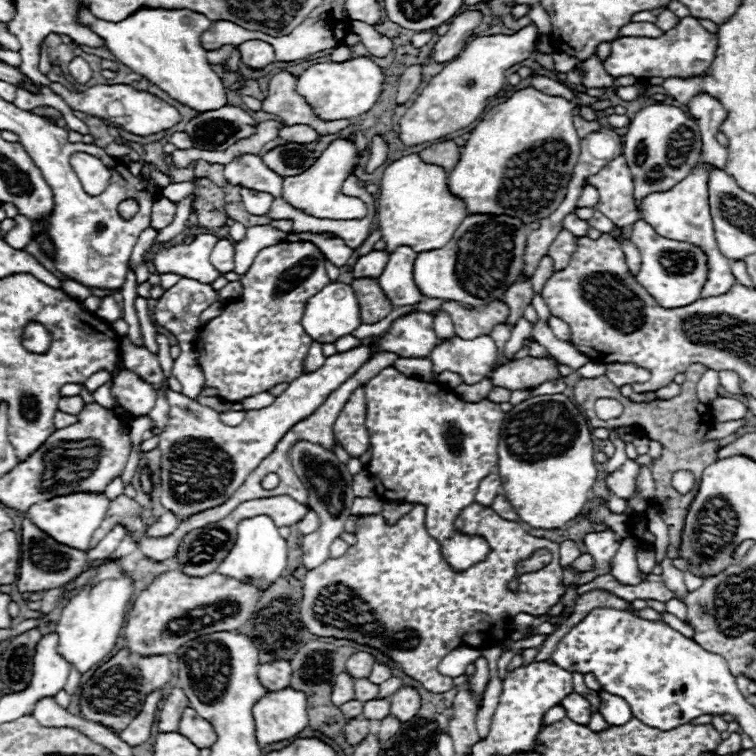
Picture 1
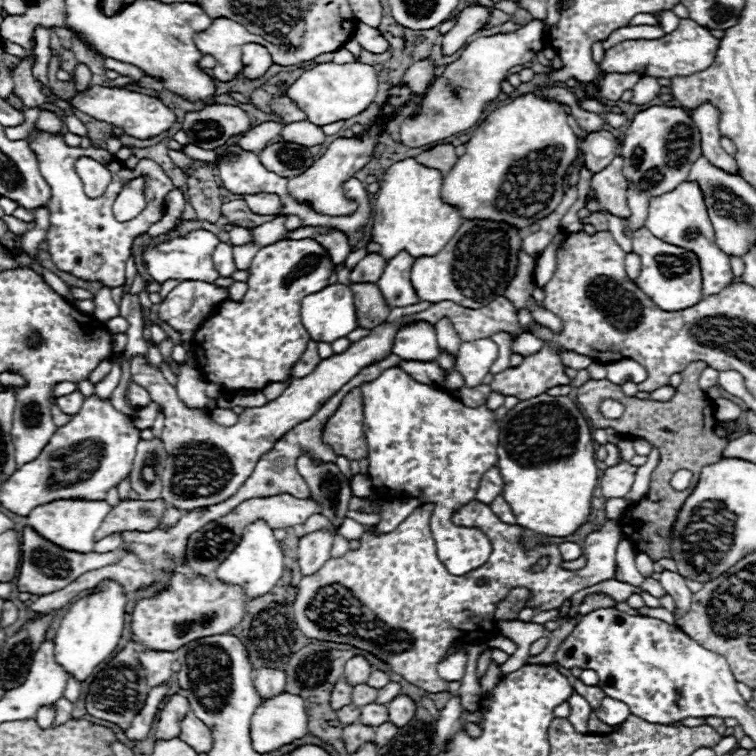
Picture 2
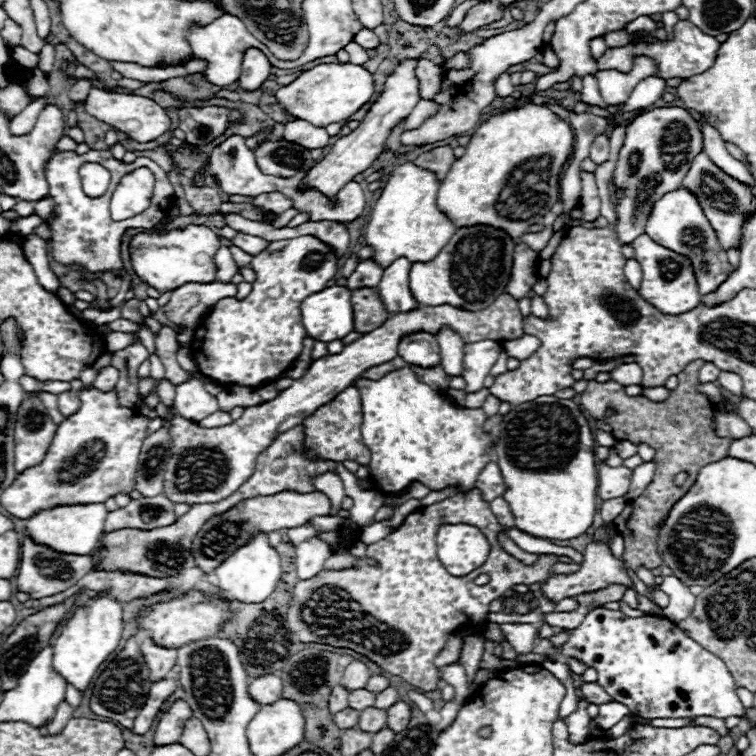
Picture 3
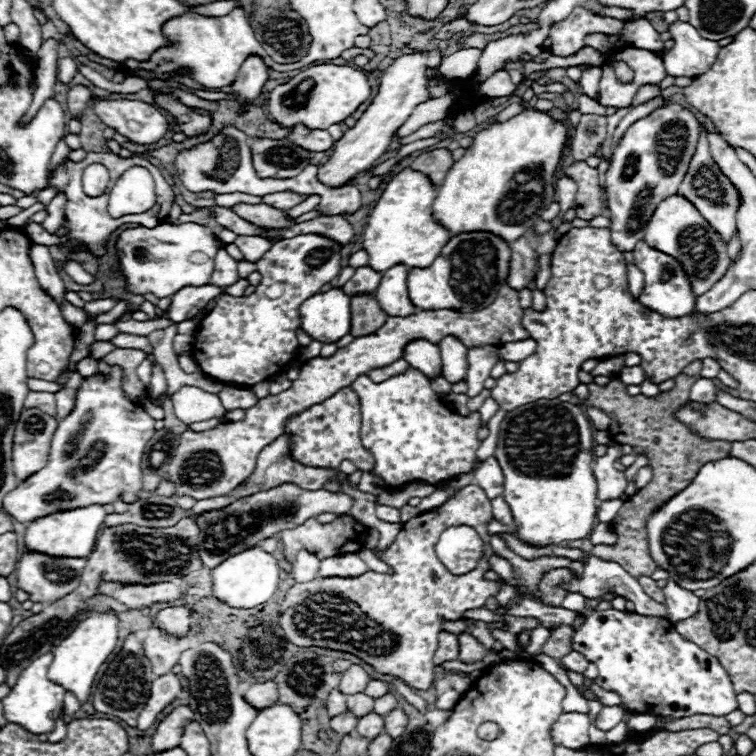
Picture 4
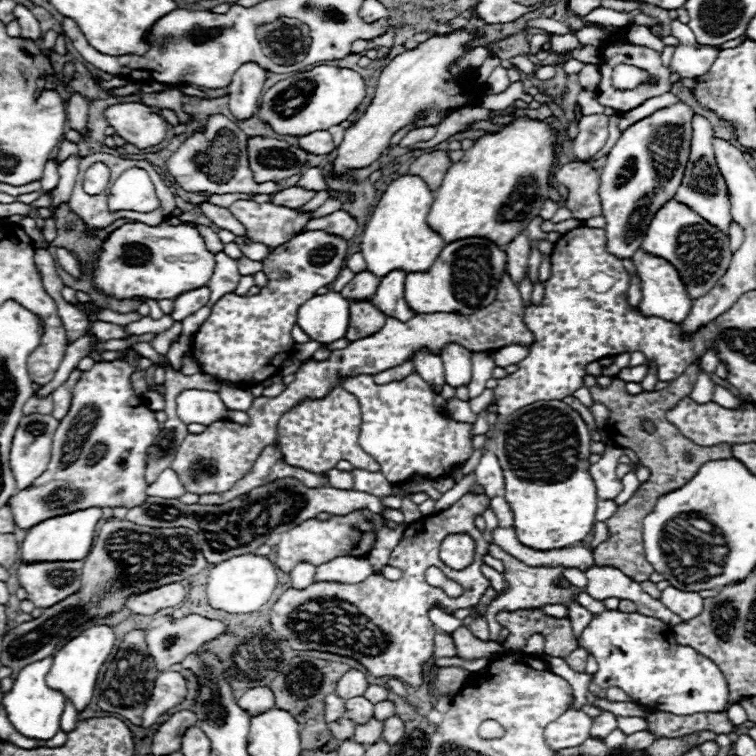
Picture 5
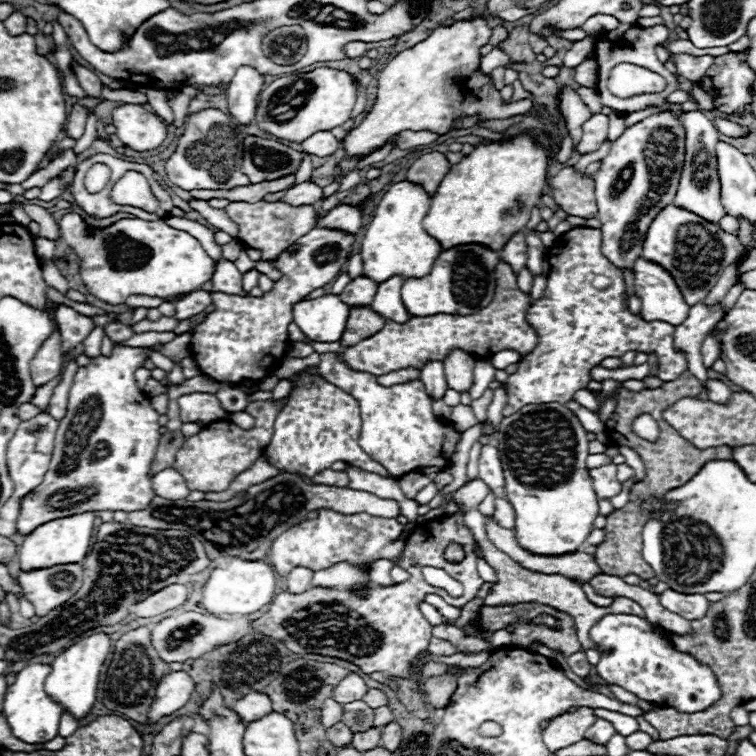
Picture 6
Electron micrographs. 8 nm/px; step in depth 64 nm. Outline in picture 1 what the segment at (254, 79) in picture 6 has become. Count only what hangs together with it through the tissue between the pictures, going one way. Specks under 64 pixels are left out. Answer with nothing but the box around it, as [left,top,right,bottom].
[240,40,274,68]

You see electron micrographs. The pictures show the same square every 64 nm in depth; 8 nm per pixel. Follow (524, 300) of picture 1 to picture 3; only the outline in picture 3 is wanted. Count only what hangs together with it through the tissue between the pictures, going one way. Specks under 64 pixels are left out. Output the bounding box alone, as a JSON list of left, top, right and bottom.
[506,244,538,300]

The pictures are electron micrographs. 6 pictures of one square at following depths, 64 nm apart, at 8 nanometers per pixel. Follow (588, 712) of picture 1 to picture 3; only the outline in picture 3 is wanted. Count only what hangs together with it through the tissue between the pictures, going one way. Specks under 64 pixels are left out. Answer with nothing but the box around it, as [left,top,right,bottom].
[564,698,590,742]

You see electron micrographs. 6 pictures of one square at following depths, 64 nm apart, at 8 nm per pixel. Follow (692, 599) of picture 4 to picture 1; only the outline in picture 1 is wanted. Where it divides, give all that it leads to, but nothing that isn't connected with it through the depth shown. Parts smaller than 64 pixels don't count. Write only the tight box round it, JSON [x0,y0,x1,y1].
[662,558,688,598]

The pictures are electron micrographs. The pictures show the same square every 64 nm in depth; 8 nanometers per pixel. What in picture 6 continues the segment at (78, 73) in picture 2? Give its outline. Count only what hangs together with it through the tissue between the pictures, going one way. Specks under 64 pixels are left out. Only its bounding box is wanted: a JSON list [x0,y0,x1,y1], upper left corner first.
[66,104,88,138]

